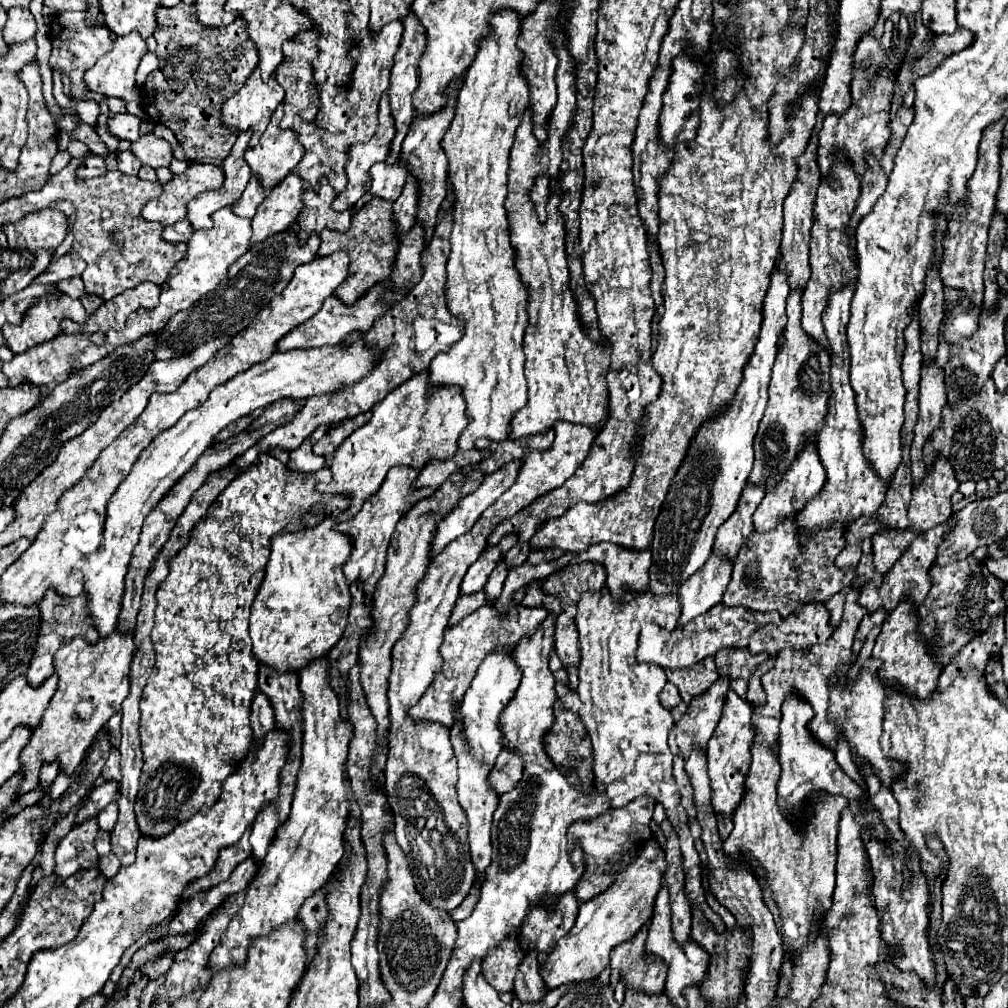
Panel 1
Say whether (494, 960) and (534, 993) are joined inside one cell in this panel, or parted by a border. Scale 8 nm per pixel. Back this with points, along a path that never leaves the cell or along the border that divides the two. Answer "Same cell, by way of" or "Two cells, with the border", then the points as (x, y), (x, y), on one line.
Two cells, with the border (513, 992), (514, 978), (516, 977), (520, 962), (522, 962), (524, 956), (526, 955), (526, 951)

